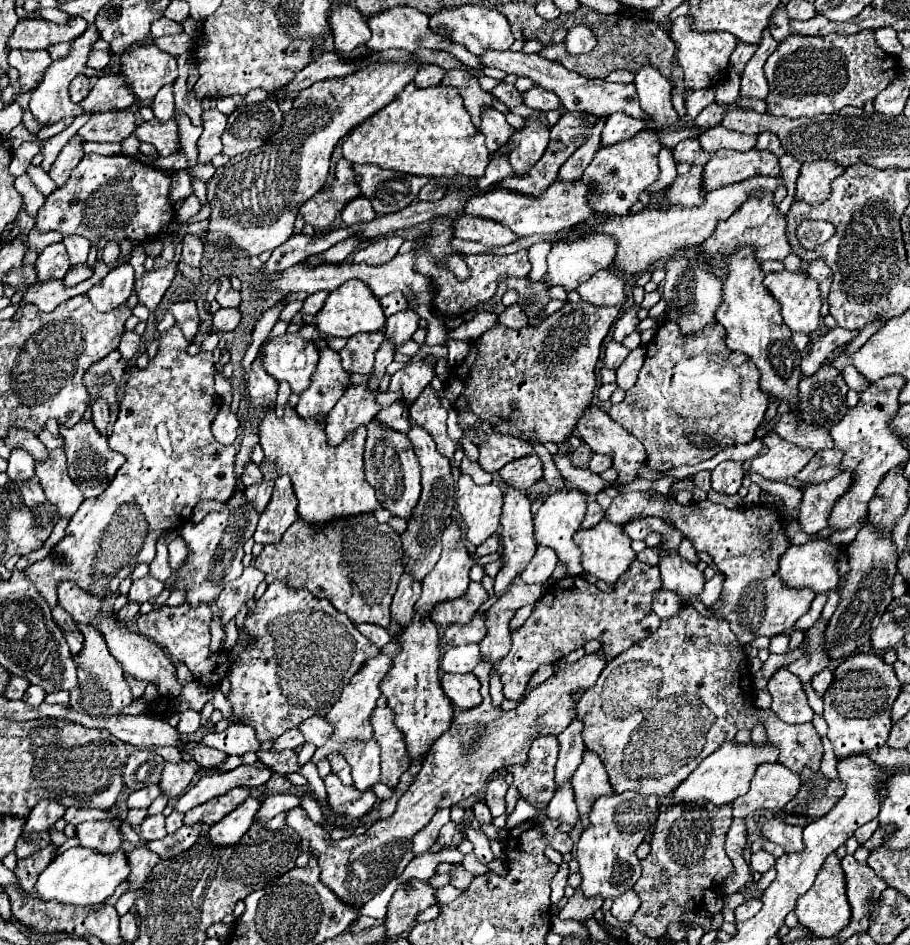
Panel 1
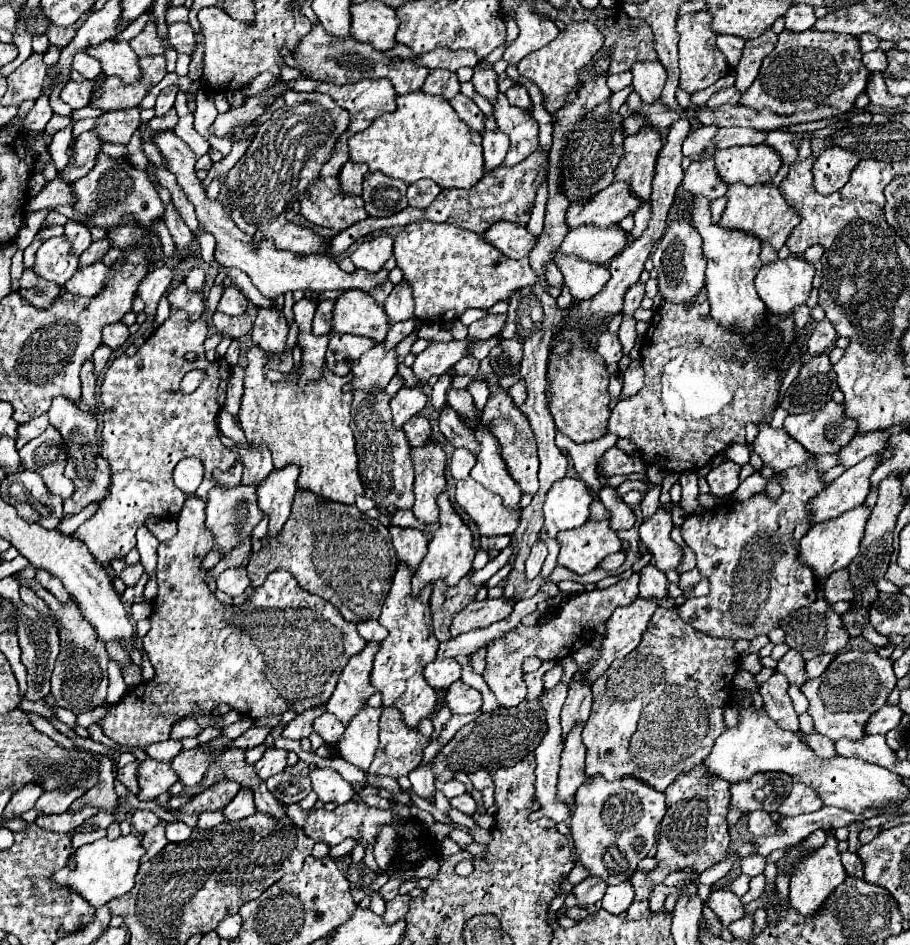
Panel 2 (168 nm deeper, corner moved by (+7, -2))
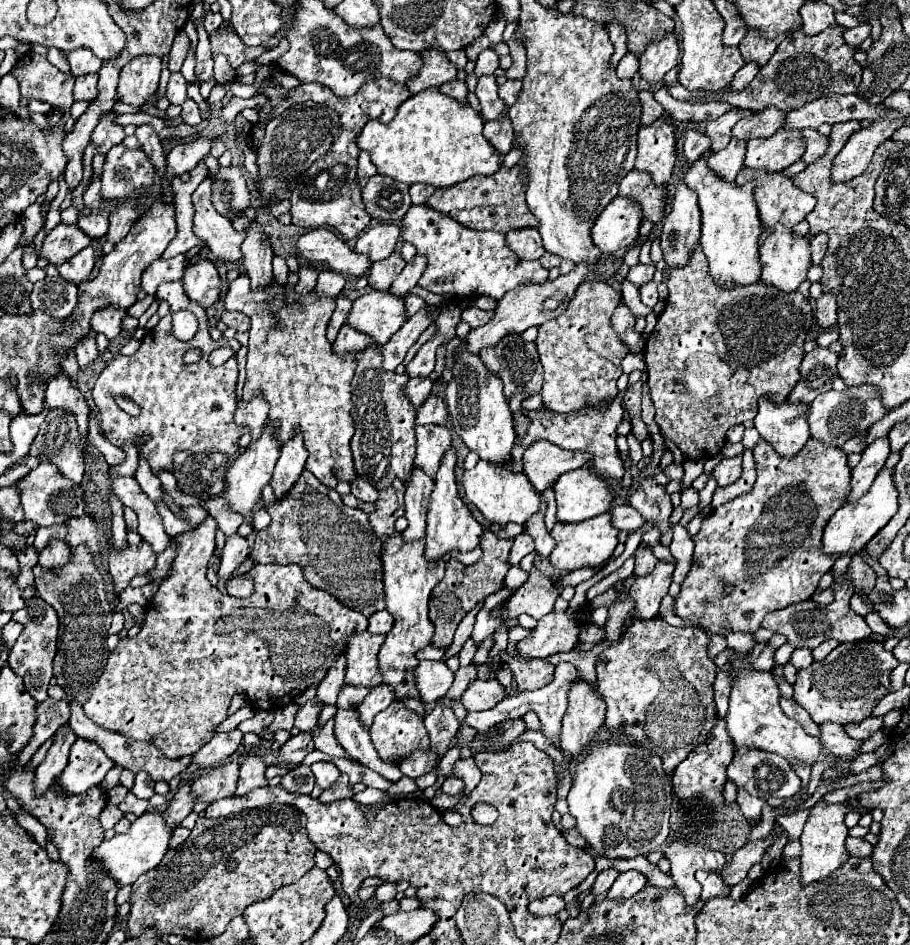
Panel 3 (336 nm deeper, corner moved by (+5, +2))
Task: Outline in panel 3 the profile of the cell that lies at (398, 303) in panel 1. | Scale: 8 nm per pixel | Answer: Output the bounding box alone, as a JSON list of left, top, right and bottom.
[369,253,405,291]

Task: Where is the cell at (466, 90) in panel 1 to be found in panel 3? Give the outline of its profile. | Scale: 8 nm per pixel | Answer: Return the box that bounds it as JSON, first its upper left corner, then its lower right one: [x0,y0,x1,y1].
[407,47,457,93]

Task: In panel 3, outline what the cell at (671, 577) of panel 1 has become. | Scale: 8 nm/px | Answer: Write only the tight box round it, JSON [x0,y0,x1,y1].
[629,479,673,533]

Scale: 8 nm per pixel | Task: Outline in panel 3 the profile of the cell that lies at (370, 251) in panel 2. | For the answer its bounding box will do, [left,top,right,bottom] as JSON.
[355,223,399,263]

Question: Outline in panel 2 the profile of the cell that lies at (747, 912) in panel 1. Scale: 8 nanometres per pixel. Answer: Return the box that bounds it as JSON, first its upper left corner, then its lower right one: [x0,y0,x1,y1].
[707,887,743,927]

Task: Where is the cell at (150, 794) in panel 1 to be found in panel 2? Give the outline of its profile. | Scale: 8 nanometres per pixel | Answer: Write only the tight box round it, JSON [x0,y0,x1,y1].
[137,759,179,801]

